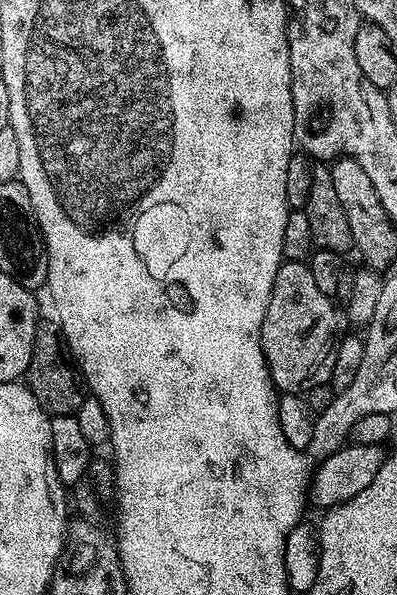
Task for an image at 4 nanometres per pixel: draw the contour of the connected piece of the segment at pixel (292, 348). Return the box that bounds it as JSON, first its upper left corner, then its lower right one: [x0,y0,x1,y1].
[260,260,338,394]

